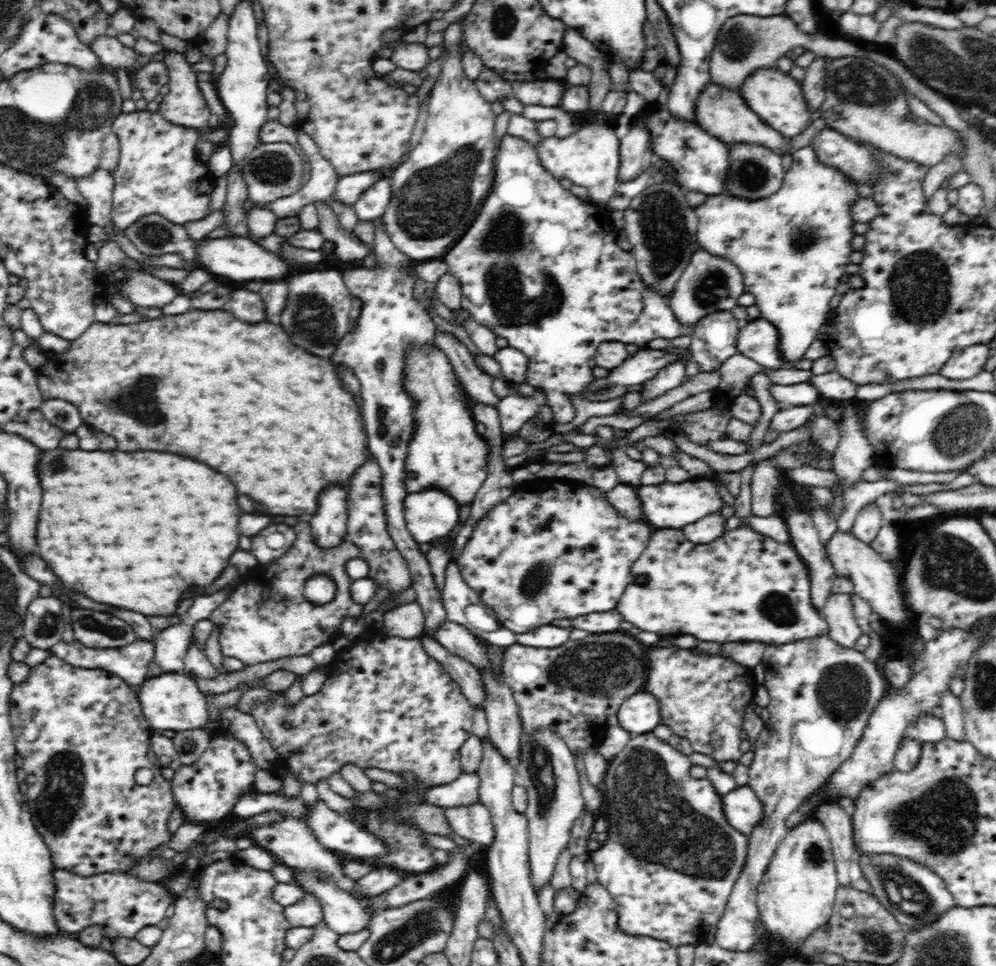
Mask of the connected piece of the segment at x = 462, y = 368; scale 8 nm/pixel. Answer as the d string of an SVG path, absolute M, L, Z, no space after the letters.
M438 327L435 328L435 344L449 359L465 394L495 408L501 398L492 390L493 376L476 367L468 348L454 334Z

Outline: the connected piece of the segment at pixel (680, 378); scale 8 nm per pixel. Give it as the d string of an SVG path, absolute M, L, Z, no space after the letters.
M676 360L662 368L656 376L653 376L648 382L645 382L641 388L641 402L650 402L668 390L680 386L685 381L685 363Z

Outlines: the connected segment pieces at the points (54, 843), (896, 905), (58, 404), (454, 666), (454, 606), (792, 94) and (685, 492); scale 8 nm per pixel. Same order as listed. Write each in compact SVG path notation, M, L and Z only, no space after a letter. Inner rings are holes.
M50 655L42 664L31 667L30 674L25 681L15 683L9 696L9 702L9 719L13 723L15 749L24 759L22 768L28 772L25 783L29 787L26 788L26 793L24 794L26 804L34 826L42 835L44 842L49 846L55 868L66 869L82 876L130 872L137 865L137 862L145 856L148 849L166 844L172 838L172 834L169 834L167 829L167 822L176 807L171 781L164 779L164 776L160 773L161 768L155 767L150 758L148 758L148 740L151 740L153 729L148 724L146 717L143 716L135 688L124 682L118 675L108 673L106 669L74 668L65 660ZM139 768L150 768L153 772L153 779L150 784L140 785L136 783L134 776L136 776L136 770Z
M861 854L856 859L860 866L863 876L870 882L872 894L878 897L878 900L890 912L900 925L909 930L920 930L934 923L940 915L946 911L953 910L957 905L952 893L946 888L945 882L935 872L922 866L920 862L914 862L903 856L895 854Z
M59 398L43 400L41 411L52 425L69 434L74 434L77 428L84 423L78 407L74 406L71 402L66 402Z
M421 636L422 646L434 660L438 660L444 670L458 683L464 696L474 708L483 708L485 688L481 681L480 670L471 662L448 652L440 643L428 636Z
M451 562L446 568L446 579L442 593L447 619L461 625L468 625L464 610L472 604L478 604L478 606L482 604L478 594L462 579L456 562Z
M778 68L755 70L746 77L746 82L742 84L742 90L738 93L750 110L753 110L768 126L788 138L800 134L808 126L812 112L807 109L801 82L796 81L789 73L782 72Z
M696 479L681 483L664 481L658 486L638 485L636 490L643 506L644 520L650 524L655 524L660 529L681 529L683 526L692 524L725 507L711 480Z

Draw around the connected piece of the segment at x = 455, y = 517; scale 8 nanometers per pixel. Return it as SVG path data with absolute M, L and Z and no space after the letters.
M440 490L408 494L404 507L406 528L419 543L450 534L460 522L461 505Z

